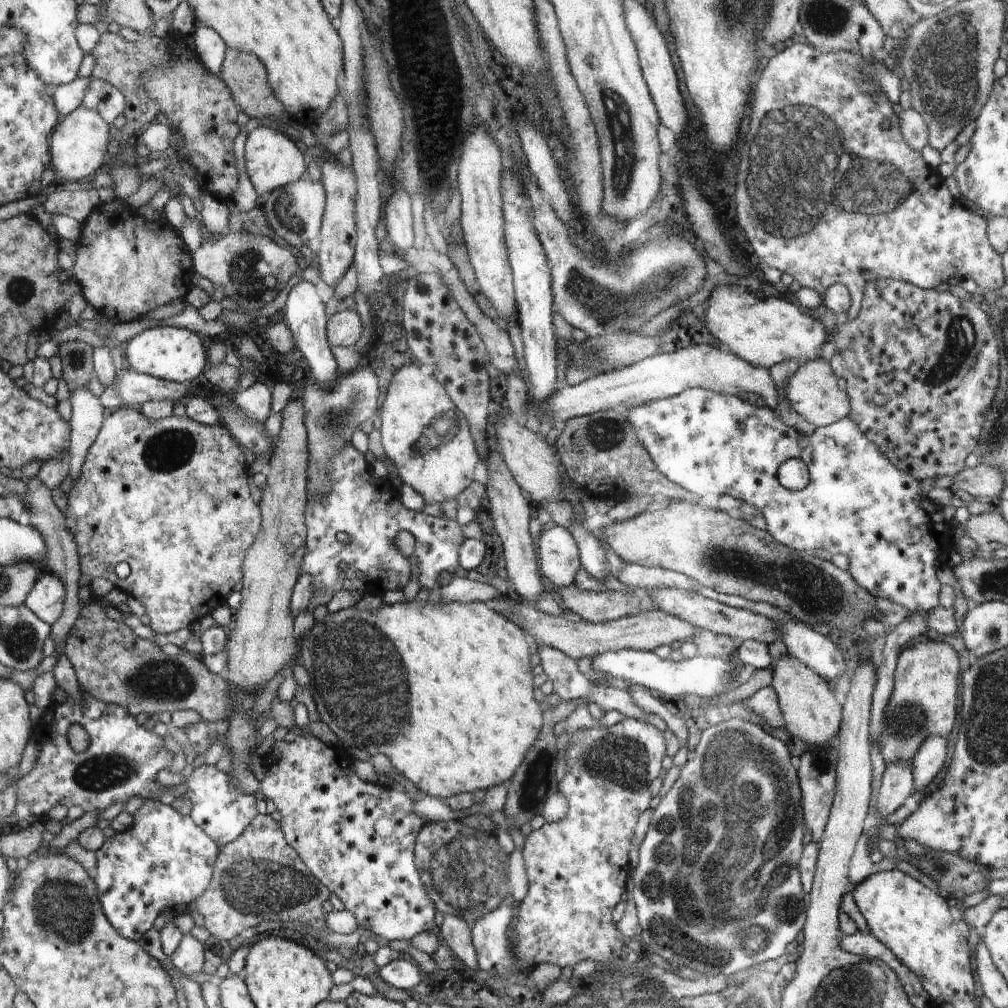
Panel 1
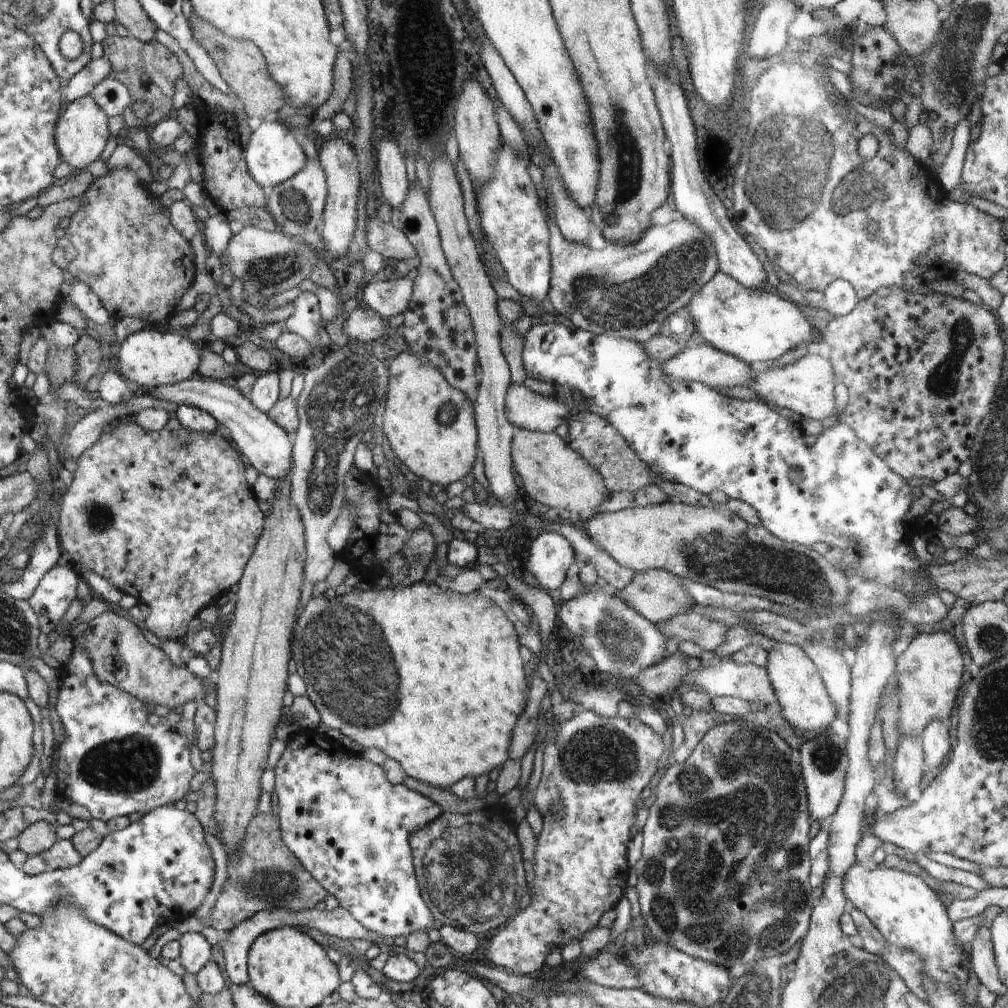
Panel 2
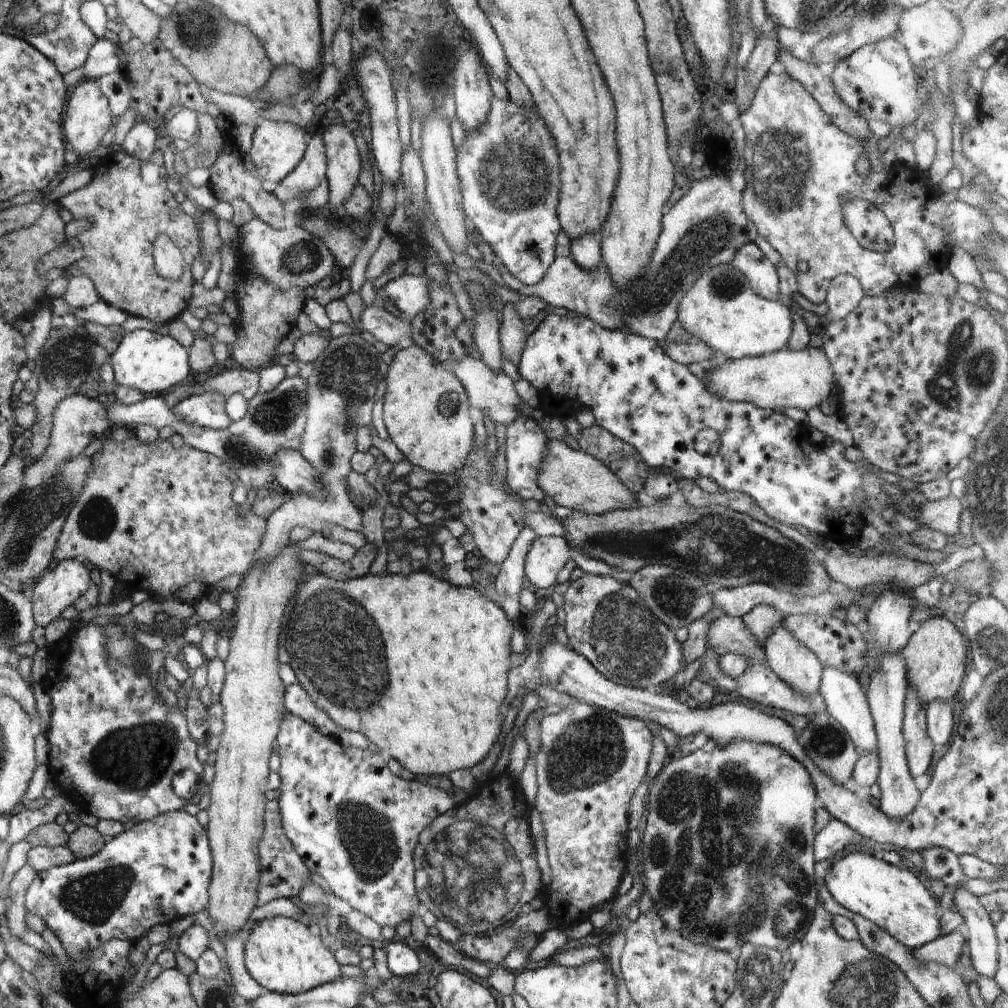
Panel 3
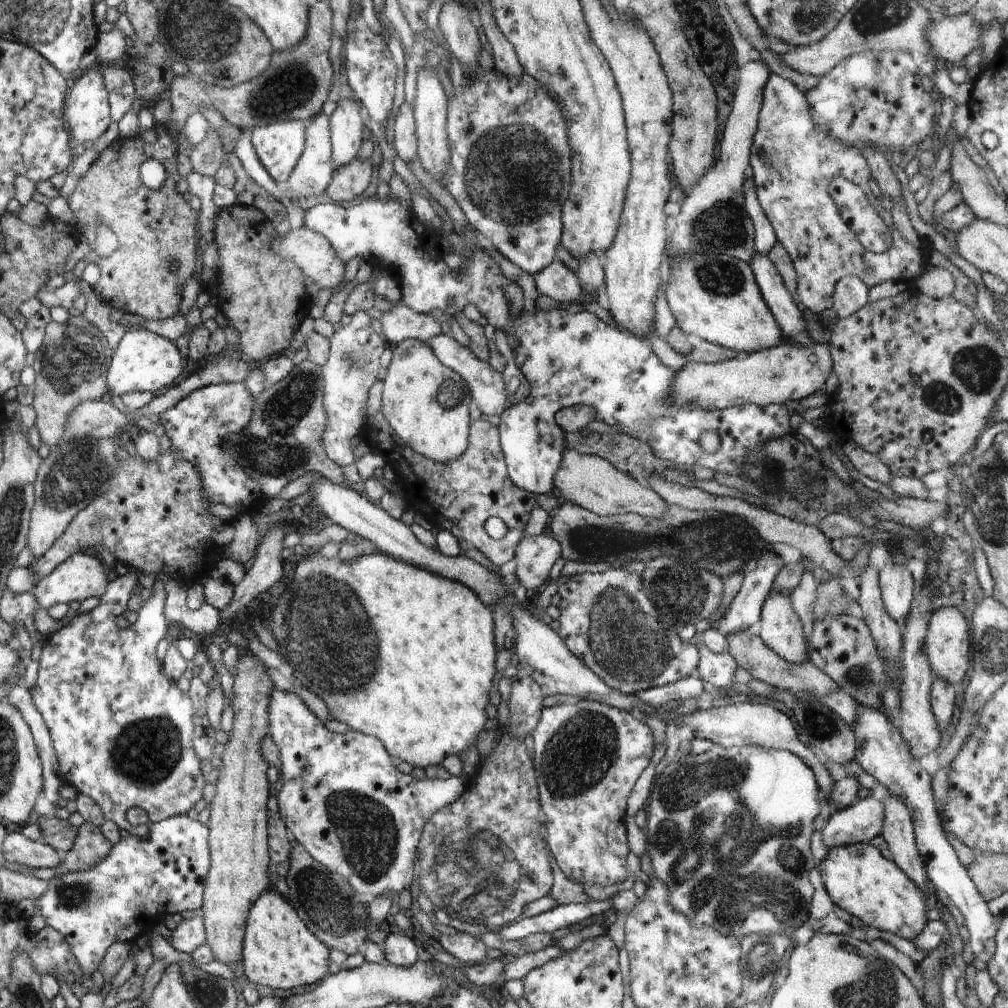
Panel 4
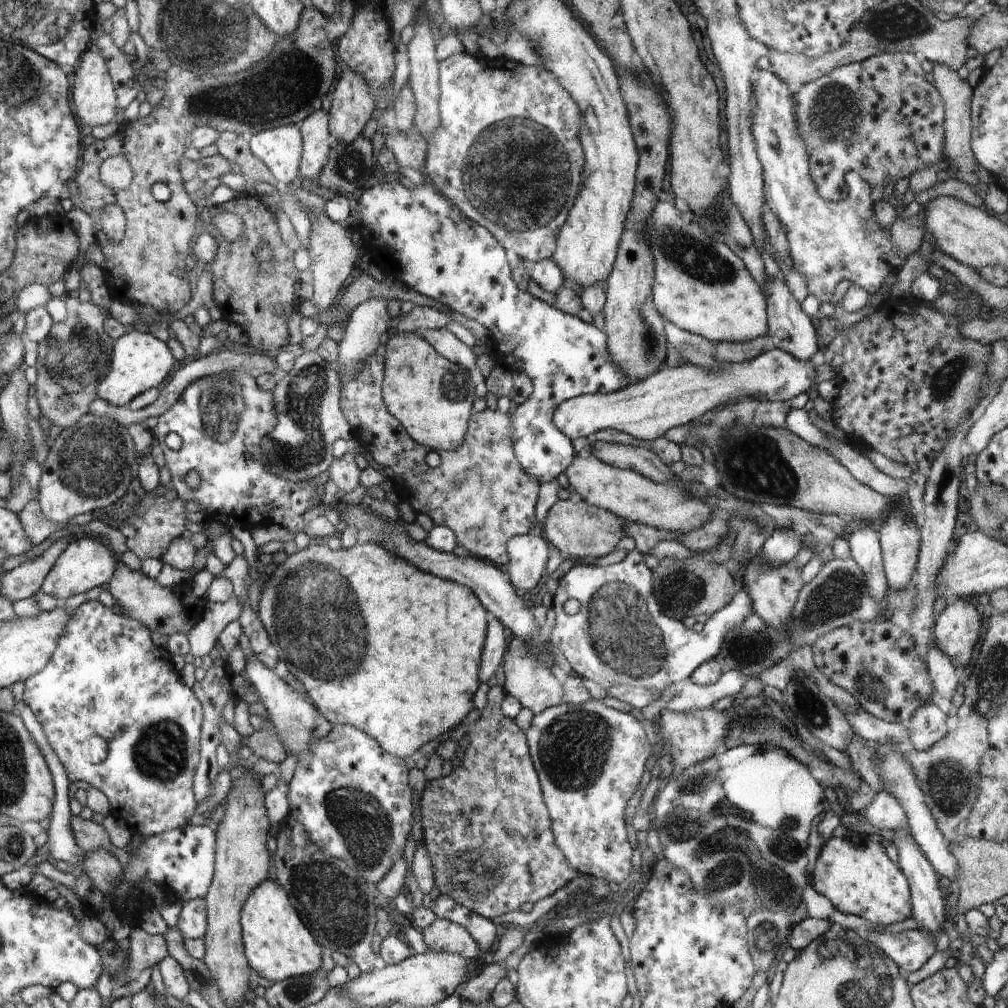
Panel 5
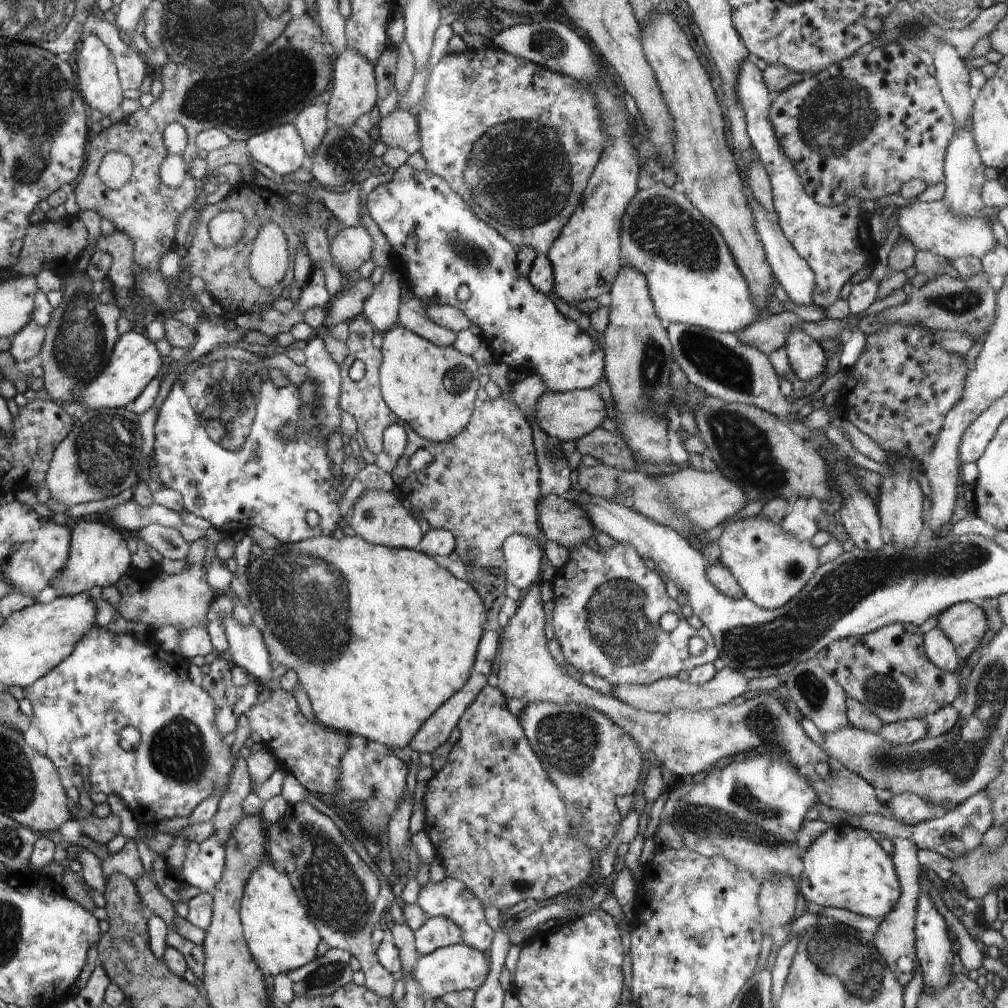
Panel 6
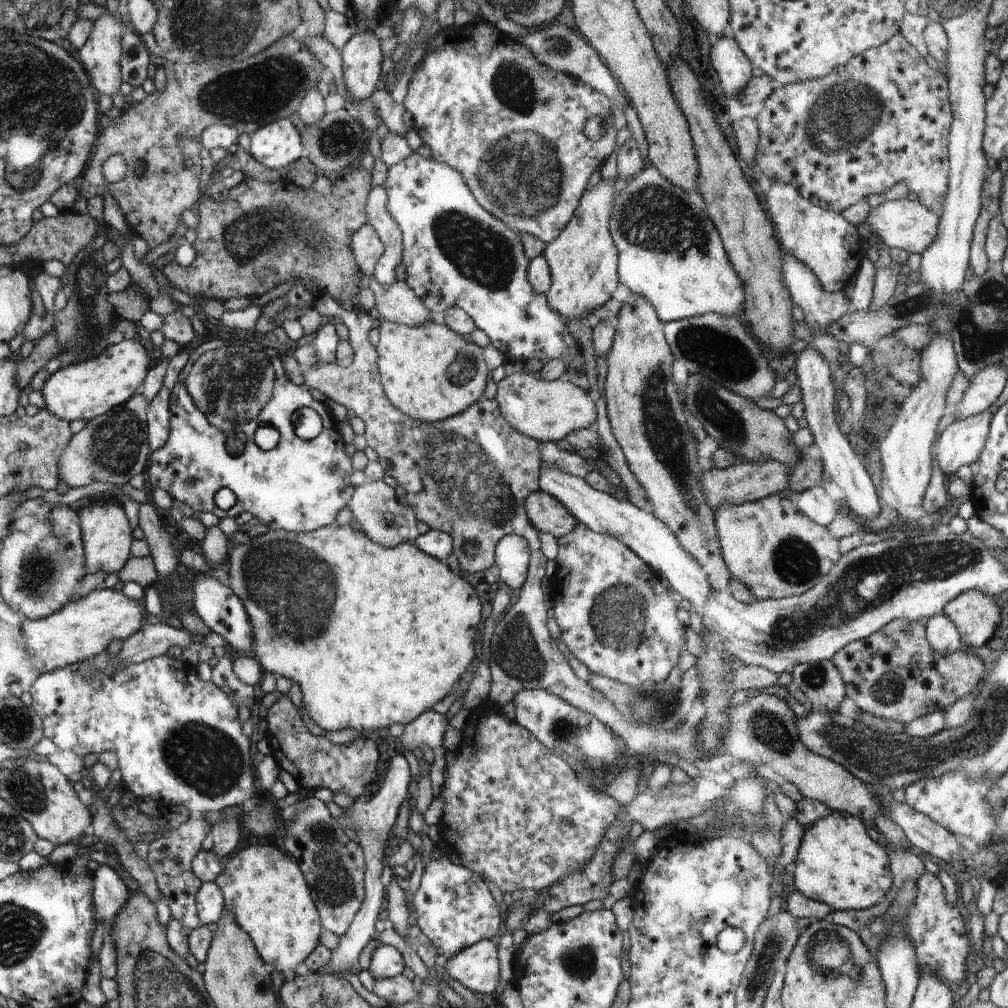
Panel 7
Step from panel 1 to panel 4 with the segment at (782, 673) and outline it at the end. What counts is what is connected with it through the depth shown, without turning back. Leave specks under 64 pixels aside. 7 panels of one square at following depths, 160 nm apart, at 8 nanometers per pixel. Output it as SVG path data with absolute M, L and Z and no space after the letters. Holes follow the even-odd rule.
M771 591L761 608L760 634L758 636L764 644L771 648L778 656L788 663L806 663L806 642L802 637L802 623L794 612L789 594Z

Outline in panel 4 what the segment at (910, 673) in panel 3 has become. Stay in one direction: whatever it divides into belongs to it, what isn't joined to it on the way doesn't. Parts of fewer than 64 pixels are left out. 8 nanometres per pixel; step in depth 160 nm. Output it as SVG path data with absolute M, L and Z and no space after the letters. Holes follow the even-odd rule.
M940 607L931 614L925 638L925 653L931 670L939 679L947 683L960 684L968 674L970 666L970 625L964 615L954 607Z

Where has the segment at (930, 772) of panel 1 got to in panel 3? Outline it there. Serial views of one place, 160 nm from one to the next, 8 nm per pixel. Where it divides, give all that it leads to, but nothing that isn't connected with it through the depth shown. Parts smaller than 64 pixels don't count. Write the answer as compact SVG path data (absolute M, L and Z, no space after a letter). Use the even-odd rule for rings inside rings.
M933 700L925 707L928 736L936 750L942 748L953 735L956 723L953 719L953 702Z

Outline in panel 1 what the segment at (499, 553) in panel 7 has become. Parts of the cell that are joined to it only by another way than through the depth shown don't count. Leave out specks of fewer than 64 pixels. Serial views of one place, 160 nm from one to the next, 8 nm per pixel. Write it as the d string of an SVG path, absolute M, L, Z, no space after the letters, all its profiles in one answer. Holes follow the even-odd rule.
M551 524L544 528L535 543L541 574L559 589L574 585L581 562L571 532L563 526Z

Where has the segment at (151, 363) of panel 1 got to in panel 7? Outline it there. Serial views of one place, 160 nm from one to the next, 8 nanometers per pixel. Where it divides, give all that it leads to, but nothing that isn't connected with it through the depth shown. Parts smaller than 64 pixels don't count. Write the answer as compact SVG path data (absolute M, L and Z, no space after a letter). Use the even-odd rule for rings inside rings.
M124 338L118 344L106 348L98 358L76 362L54 372L41 391L45 408L68 422L88 421L105 415L107 411L129 403L137 393L136 388L140 389L145 382L148 366L150 360L144 346L134 339Z

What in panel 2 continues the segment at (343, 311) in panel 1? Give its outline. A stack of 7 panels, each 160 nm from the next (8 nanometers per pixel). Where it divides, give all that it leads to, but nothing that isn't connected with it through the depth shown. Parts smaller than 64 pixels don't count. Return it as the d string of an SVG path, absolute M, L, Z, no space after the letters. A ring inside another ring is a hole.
M363 305L354 309L345 320L343 328L350 340L364 346L377 338L389 338L393 332L388 328L388 320Z

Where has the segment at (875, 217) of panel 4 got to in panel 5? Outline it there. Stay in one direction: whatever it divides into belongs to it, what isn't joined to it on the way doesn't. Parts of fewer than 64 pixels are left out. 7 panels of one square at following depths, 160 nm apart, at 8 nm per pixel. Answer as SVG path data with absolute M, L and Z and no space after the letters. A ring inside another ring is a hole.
M887 52L886 54L878 54L871 56L868 60L862 62L850 63L832 69L829 73L822 75L816 80L807 82L797 92L793 93L793 115L795 118L796 129L798 129L803 142L806 145L809 156L809 175L815 184L817 193L825 201L839 201L848 196L849 188L847 186L847 177L849 173L858 174L872 188L878 185L884 187L888 185L890 180L900 180L900 178L909 178L909 176L922 167L936 167L939 172L946 170L945 160L945 106L936 87L926 79L926 72L922 69L921 58L918 55L907 52Z

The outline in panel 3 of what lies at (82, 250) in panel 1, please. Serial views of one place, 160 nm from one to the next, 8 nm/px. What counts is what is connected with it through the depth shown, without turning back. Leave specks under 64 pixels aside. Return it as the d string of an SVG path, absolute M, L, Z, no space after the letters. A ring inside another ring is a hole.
M121 147L104 151L92 167L93 175L90 182L74 192L61 196L58 202L73 214L74 219L86 218L92 222L88 230L82 231L76 237L83 246L83 257L75 262L80 268L79 274L93 280L96 292L105 303L119 308L127 315L142 317L157 325L166 325L176 320L188 304L192 288L192 276L188 280L190 264L196 257L202 256L201 238L197 219L183 211L181 204L166 188L165 179L156 186L148 186L142 180L140 174L142 163L139 158ZM162 233L174 241L183 256L183 276L175 281L162 278L155 269L152 249L156 237Z

